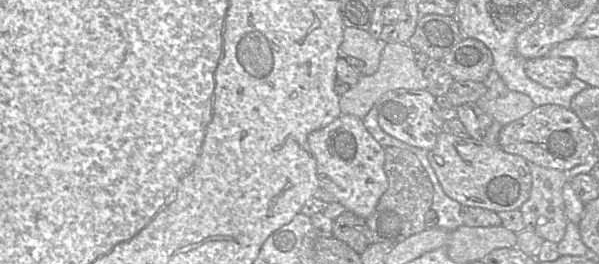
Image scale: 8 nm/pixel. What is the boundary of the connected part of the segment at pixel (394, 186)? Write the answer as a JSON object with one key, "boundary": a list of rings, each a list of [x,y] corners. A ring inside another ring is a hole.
{"boundary":[[[384,148],[384,170],[388,188],[381,196],[374,212],[366,219],[367,239],[370,245],[386,243],[396,245],[426,229],[425,214],[431,209],[434,189],[418,157],[403,148]]]}

